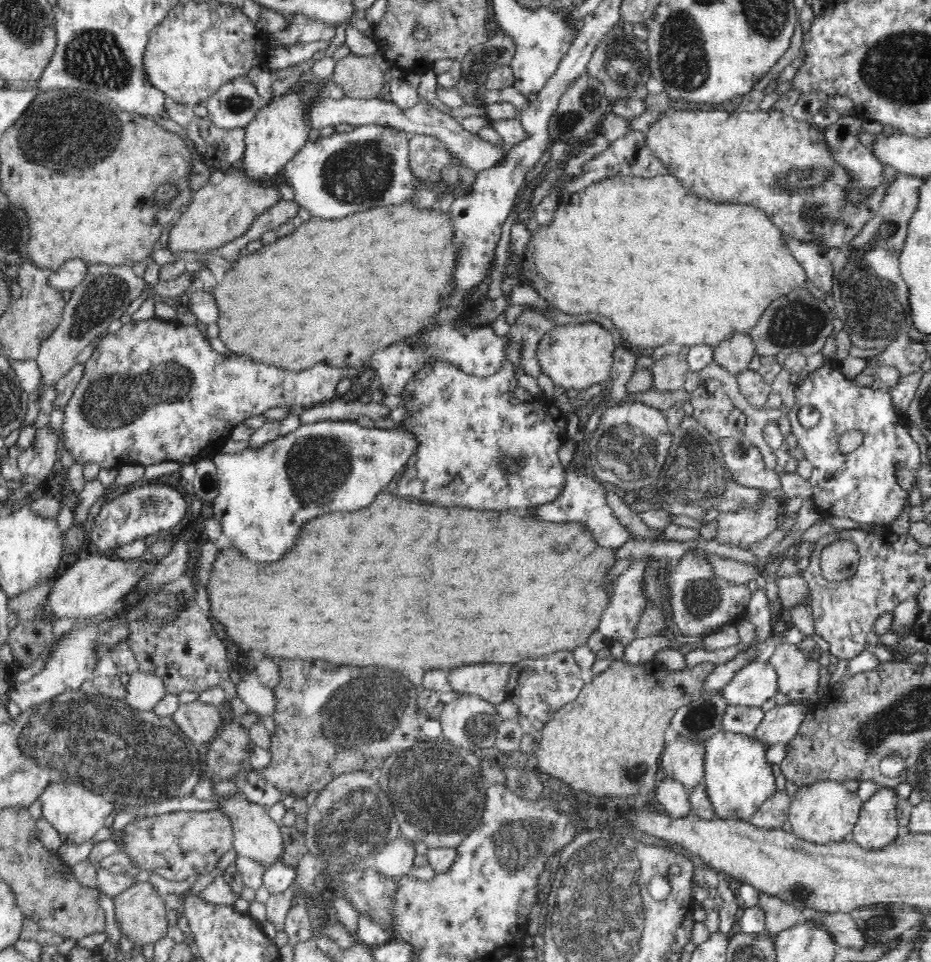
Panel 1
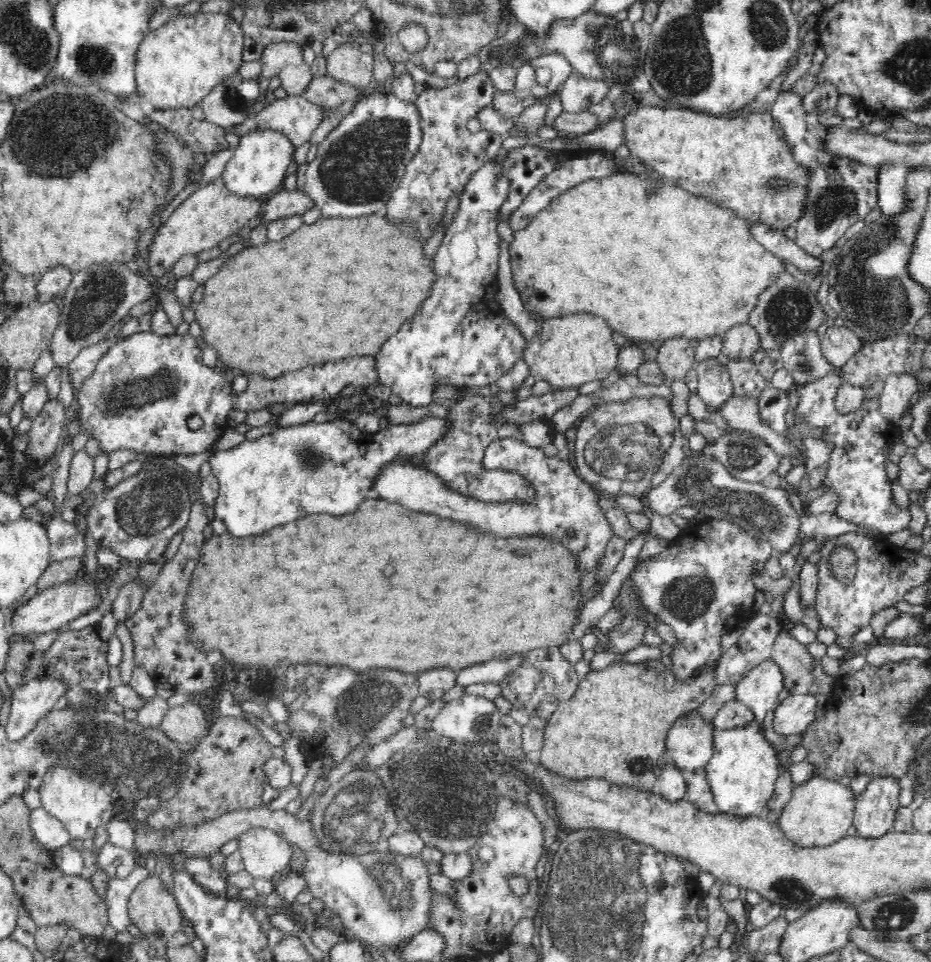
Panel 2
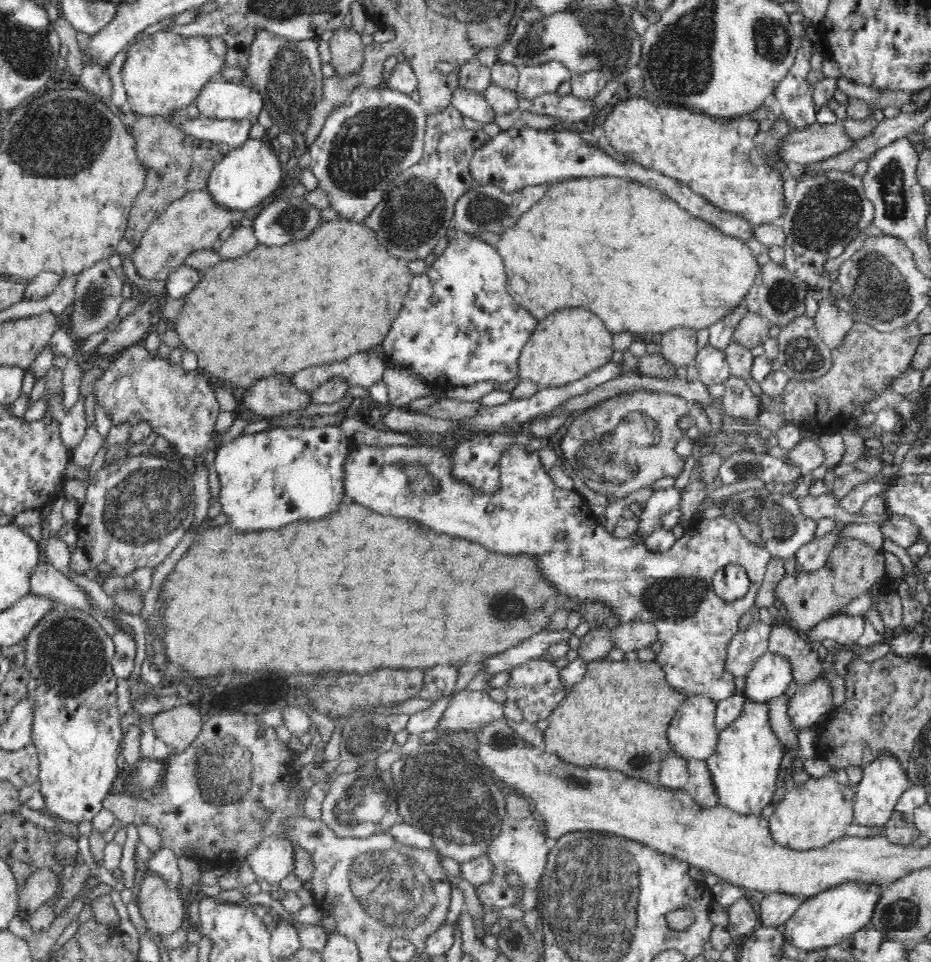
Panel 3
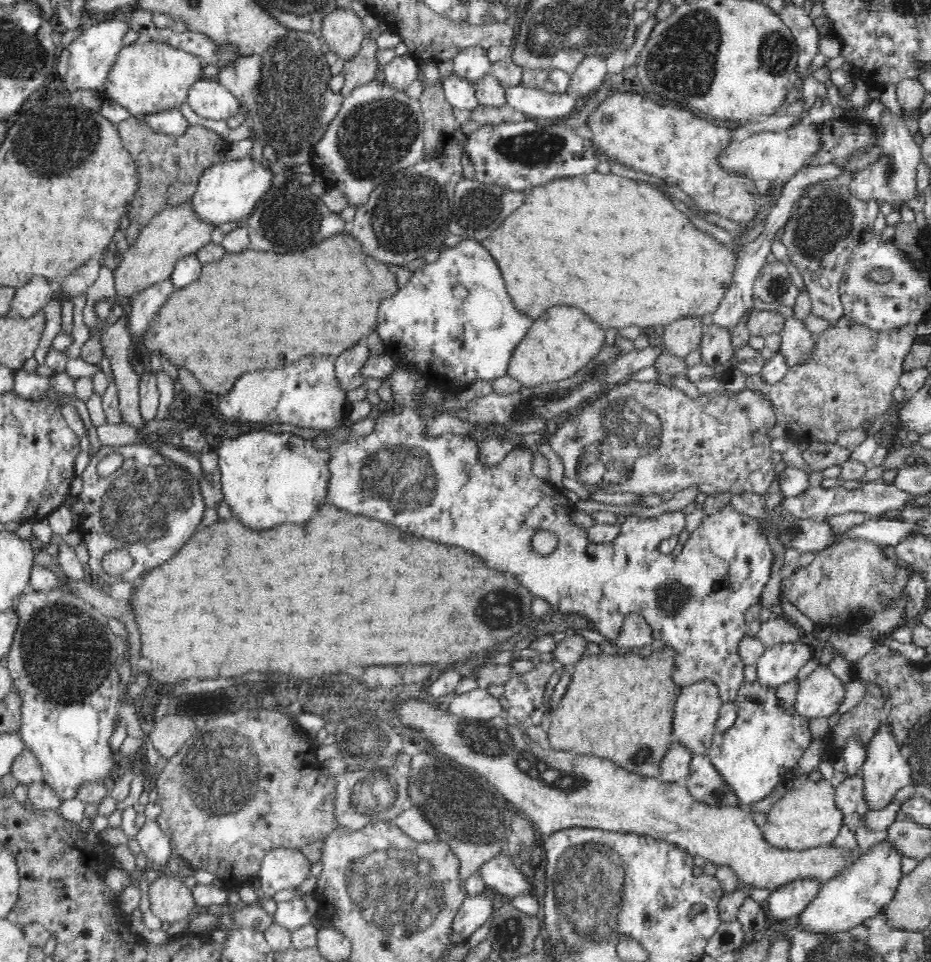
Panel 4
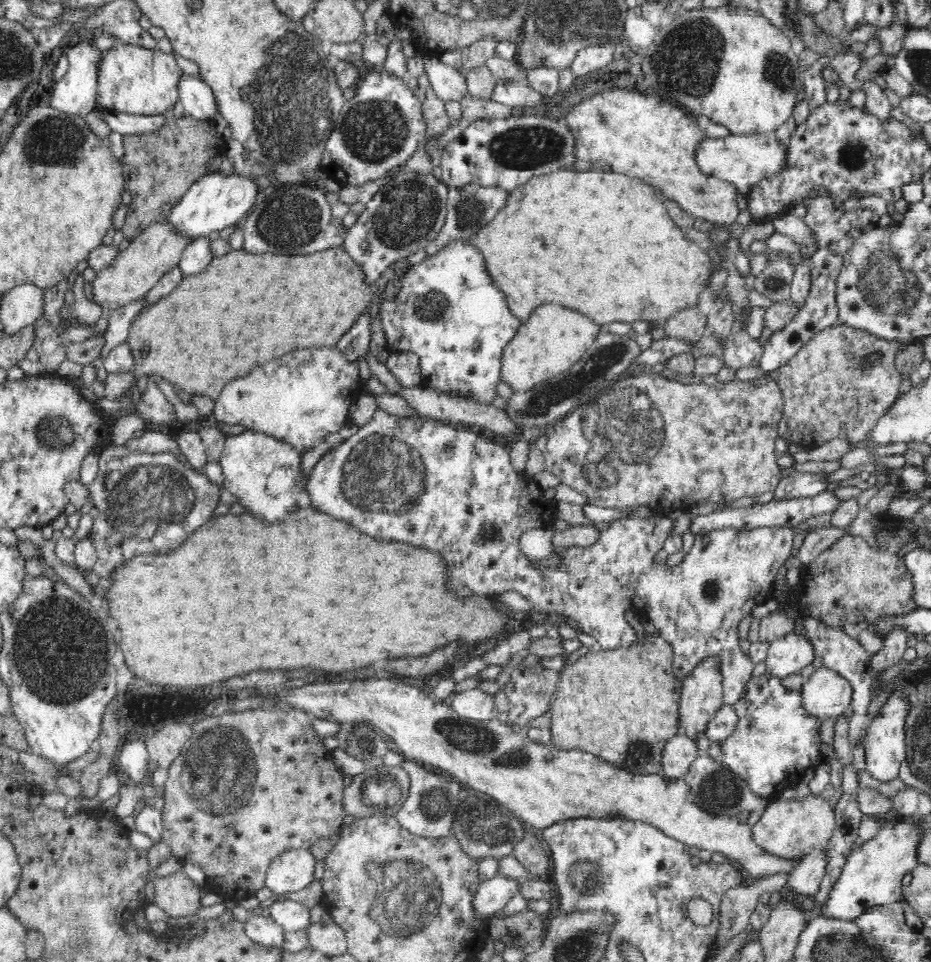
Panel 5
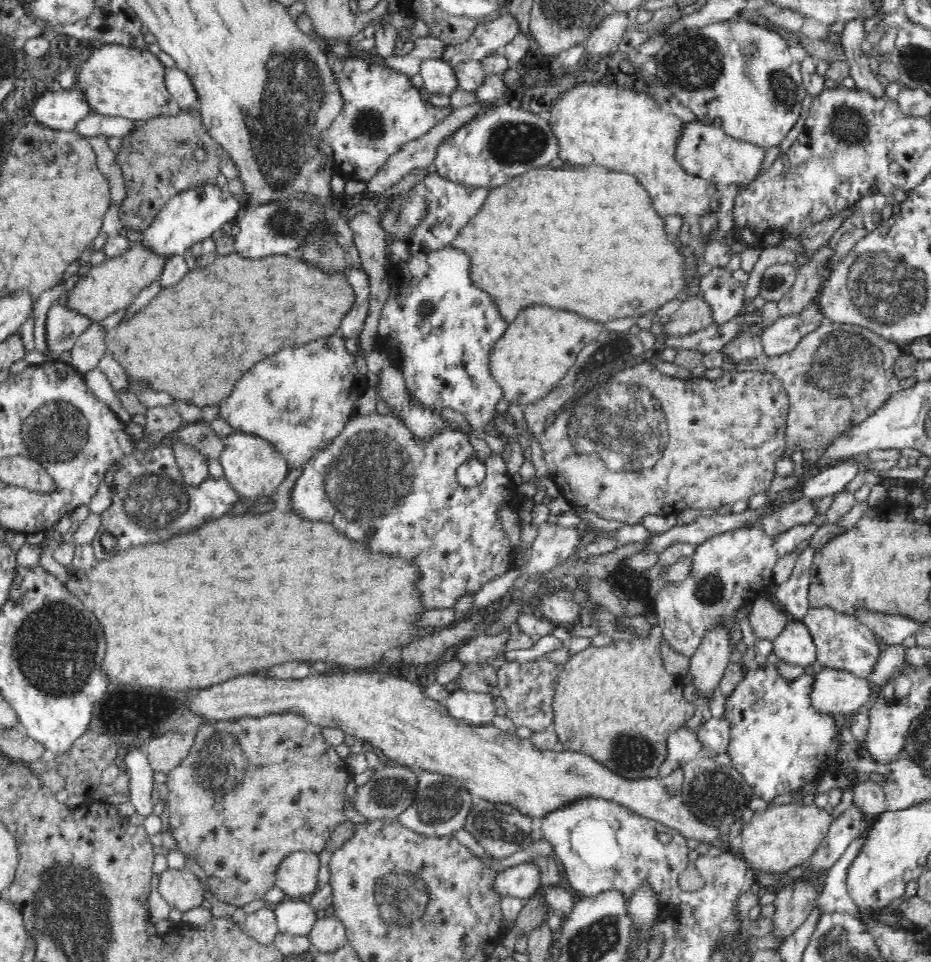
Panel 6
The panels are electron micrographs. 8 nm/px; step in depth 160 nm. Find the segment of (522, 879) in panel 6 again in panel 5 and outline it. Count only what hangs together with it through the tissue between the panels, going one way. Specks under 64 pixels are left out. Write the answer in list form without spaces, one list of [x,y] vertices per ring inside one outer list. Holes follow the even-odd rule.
[[[496,874],[478,885],[472,899],[472,911],[477,918],[487,920],[500,913],[516,894],[517,884]]]

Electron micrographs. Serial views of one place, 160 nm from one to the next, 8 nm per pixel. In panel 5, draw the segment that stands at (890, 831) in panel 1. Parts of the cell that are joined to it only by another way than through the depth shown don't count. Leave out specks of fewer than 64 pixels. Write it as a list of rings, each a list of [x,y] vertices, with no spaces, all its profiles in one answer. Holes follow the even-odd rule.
[[[893,695],[882,708],[880,714],[871,720],[866,738],[863,742],[863,753],[866,756],[865,770],[878,780],[878,782],[892,782],[899,777],[901,763],[906,758],[905,749],[905,718],[908,715],[908,704],[902,697]]]

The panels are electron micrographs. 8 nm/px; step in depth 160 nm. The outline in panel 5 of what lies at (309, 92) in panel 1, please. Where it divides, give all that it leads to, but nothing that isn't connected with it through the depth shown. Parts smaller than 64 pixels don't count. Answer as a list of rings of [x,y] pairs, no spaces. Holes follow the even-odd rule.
[[[214,172],[202,176],[190,190],[182,196],[181,202],[168,217],[178,231],[191,237],[208,237],[211,232],[224,228],[239,227],[240,222],[247,218],[248,212],[254,208],[258,196],[258,180],[246,174],[222,174]]]

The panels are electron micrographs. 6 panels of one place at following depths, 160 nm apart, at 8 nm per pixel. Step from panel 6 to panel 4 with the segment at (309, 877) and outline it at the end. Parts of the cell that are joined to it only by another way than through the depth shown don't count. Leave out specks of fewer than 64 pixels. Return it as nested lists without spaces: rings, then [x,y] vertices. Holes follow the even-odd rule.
[[[278,847],[266,851],[256,877],[266,898],[272,898],[279,890],[298,888],[309,872],[310,861],[299,849]]]

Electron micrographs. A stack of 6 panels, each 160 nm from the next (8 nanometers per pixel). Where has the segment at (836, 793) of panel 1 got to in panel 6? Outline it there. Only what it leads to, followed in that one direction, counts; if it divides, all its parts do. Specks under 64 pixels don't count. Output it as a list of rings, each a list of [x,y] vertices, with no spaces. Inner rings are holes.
[[[787,803],[768,806],[755,811],[751,820],[741,828],[741,855],[756,872],[786,873],[814,854],[816,847],[826,838],[836,817],[814,803]]]

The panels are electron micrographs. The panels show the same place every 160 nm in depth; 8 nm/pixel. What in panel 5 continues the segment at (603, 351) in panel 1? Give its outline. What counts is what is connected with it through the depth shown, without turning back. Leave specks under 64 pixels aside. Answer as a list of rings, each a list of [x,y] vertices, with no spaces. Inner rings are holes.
[[[558,303],[537,308],[528,320],[523,321],[516,336],[504,348],[501,379],[514,391],[530,390],[548,379],[554,381],[584,356],[584,352],[596,340],[601,327],[589,316],[564,308]]]

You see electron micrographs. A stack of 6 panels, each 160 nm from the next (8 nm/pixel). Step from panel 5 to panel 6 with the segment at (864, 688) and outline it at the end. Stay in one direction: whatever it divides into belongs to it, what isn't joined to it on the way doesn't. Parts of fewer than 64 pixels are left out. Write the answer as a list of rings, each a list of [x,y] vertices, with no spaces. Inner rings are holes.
[[[826,607],[809,608],[801,620],[816,644],[818,664],[825,668],[848,672],[860,679],[866,679],[873,672],[881,651],[868,625]]]

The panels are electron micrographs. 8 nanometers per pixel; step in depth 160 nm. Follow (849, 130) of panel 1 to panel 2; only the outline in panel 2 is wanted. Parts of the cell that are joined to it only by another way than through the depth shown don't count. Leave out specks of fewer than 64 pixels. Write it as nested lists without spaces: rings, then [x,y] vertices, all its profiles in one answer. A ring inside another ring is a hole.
[[[781,90],[771,114],[782,125],[786,139],[794,145],[794,157],[815,174],[811,177],[810,196],[806,200],[803,218],[795,224],[794,241],[814,255],[836,246],[836,241],[852,224],[863,221],[878,206],[878,186],[881,170],[849,157],[834,156],[827,150],[830,127],[817,121],[817,116],[804,112],[801,98],[792,91]]]

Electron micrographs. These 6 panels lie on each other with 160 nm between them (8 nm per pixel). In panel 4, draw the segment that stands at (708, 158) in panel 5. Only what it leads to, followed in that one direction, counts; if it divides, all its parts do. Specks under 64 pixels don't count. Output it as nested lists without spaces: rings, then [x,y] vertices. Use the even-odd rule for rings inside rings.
[[[806,121],[786,130],[761,131],[742,142],[734,141],[723,153],[721,163],[727,169],[748,176],[755,183],[786,182],[820,153],[822,145],[823,138],[820,125]]]

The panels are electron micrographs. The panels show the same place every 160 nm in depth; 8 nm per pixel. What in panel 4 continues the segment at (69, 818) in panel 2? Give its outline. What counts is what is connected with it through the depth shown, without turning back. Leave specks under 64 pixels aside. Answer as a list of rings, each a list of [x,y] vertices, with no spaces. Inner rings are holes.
[[[58,587],[53,588],[47,592],[33,592],[27,591],[16,603],[18,615],[20,615],[20,625],[16,632],[14,645],[6,658],[5,665],[11,672],[13,685],[16,686],[22,696],[21,705],[21,725],[19,726],[19,733],[24,741],[25,748],[30,749],[36,755],[39,764],[41,765],[41,772],[43,773],[43,782],[54,791],[54,794],[64,802],[65,800],[76,799],[78,792],[86,784],[92,783],[111,783],[114,777],[119,773],[119,768],[116,767],[116,758],[114,752],[110,748],[110,738],[115,729],[116,715],[118,714],[118,706],[120,704],[120,696],[122,694],[122,686],[119,680],[119,654],[120,643],[110,627],[108,627],[107,616],[103,615],[93,605],[88,604],[84,599],[66,593]]]

